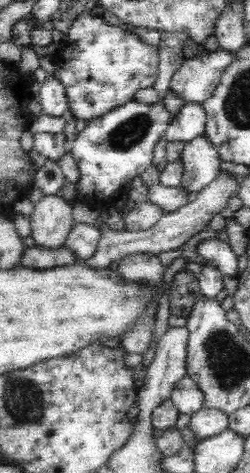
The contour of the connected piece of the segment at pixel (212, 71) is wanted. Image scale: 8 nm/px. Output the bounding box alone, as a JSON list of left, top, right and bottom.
[168,51,234,105]

